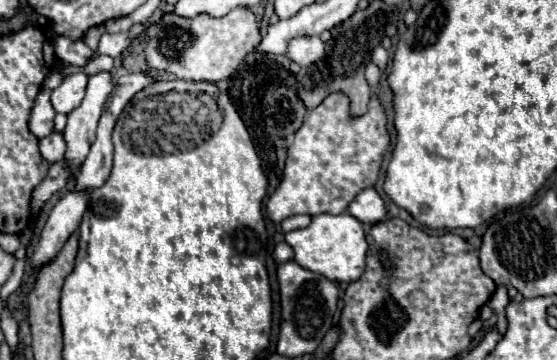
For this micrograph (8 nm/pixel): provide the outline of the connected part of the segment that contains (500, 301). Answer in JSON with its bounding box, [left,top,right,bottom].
[488,286,508,334]

